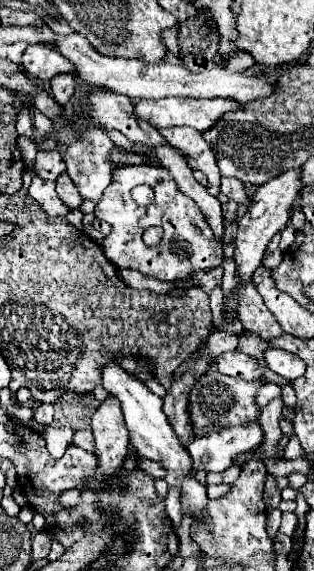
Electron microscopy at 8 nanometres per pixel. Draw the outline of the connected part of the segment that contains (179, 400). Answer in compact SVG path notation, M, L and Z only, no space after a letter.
M202 354L200 358L196 358L194 366L188 368L186 372L182 372L182 376L178 380L172 382L172 386L168 388L166 396L162 398L164 400L164 414L170 422L170 426L174 428L180 444L186 448L196 436L192 432L192 420L190 420L190 412L188 412L188 396L190 396L190 390L192 386L196 384L196 380L200 376L204 376L204 372L216 362L214 356L208 356L208 354Z

